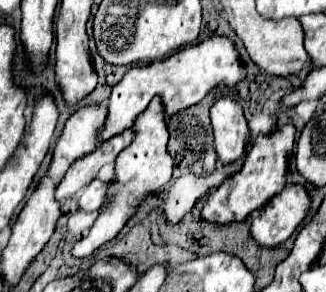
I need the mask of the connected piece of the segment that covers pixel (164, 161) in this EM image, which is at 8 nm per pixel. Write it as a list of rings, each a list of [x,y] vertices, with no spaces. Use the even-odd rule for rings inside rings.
[[[153,99],[153,103],[135,119],[133,131],[135,131],[135,137],[133,137],[131,145],[115,161],[115,173],[113,173],[113,177],[109,181],[107,203],[99,211],[99,217],[95,219],[89,235],[85,239],[77,241],[73,245],[73,249],[71,249],[71,255],[75,259],[91,257],[91,253],[95,253],[99,247],[113,241],[121,233],[125,223],[137,213],[137,207],[145,201],[145,197],[149,193],[159,191],[161,187],[165,187],[171,181],[173,159],[167,153],[169,133],[167,133],[165,113],[161,111],[161,103],[157,103],[157,99]],[[131,195],[133,195],[133,201],[129,201]]]

